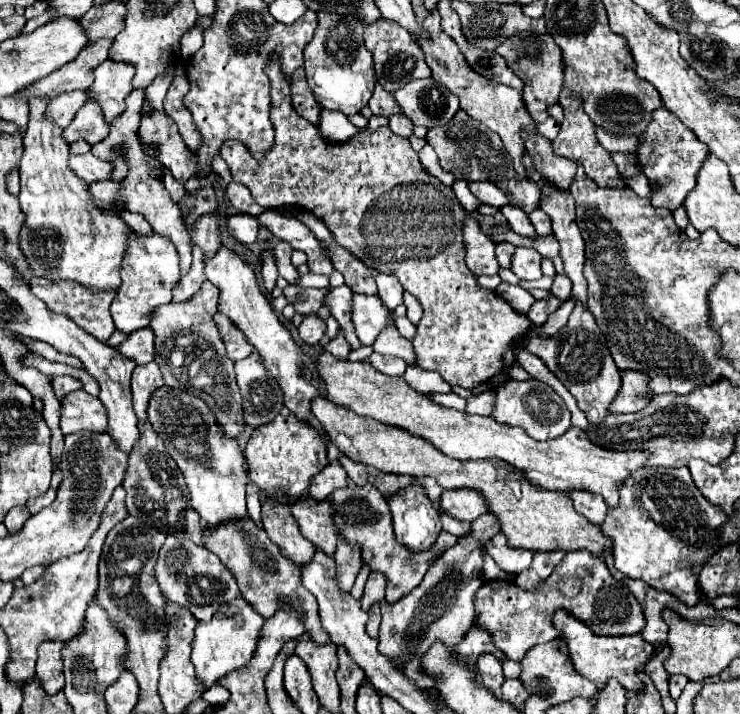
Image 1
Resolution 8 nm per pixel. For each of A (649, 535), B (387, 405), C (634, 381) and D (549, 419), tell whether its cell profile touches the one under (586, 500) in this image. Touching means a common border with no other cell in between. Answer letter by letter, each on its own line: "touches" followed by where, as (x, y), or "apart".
A: touches (605, 516)
B: touches (593, 492)
C: apart
D: apart

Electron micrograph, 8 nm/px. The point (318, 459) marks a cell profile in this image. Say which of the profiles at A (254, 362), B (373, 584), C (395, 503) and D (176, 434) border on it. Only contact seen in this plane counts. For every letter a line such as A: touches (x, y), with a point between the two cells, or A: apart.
A: touches (270, 421)
B: apart
C: apart
D: touches (246, 468)

